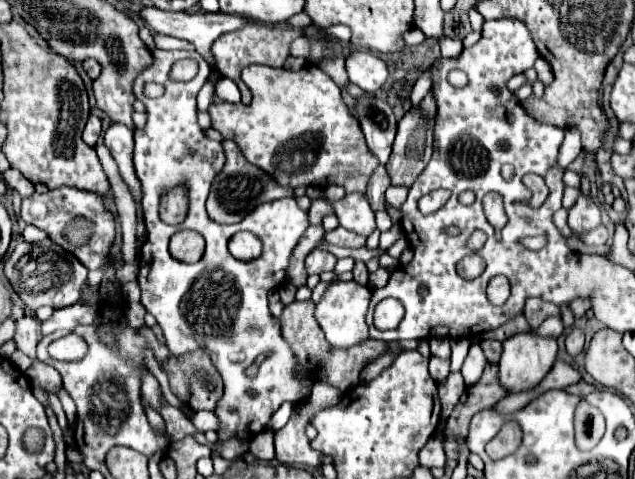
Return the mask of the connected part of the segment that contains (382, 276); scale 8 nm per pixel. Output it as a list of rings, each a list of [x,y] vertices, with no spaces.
[[[380,267],[376,273],[372,273],[370,275],[370,281],[368,281],[368,287],[370,289],[380,289],[382,285],[386,285],[386,281],[388,281],[388,277],[390,277],[390,273],[388,273],[388,269],[384,269],[384,267]]]

